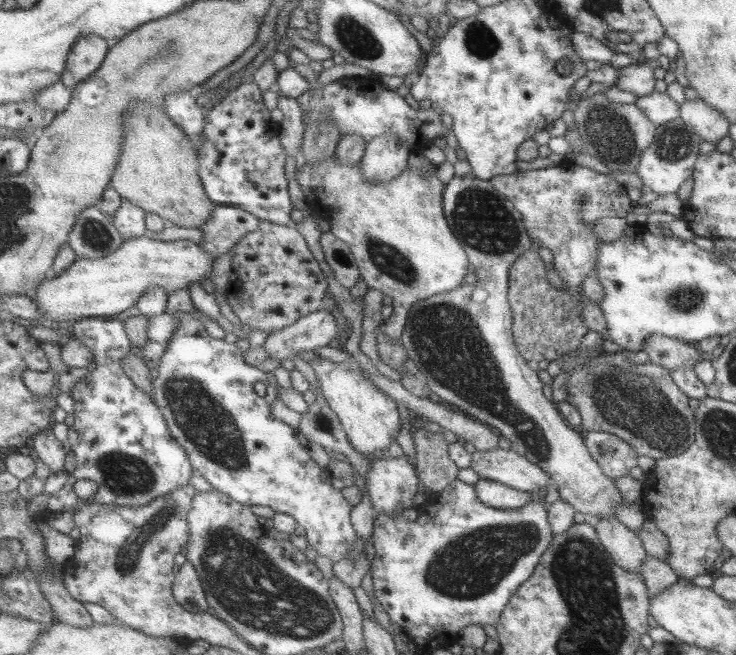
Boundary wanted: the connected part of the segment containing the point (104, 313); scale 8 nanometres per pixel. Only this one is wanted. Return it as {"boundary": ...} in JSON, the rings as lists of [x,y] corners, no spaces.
{"boundary":[[[147,236],[124,239],[119,251],[101,259],[79,258],[69,271],[63,272],[57,278],[46,278],[37,288],[36,296],[40,309],[44,312],[44,319],[61,322],[81,320],[91,317],[113,317],[121,314],[127,308],[136,305],[138,300],[153,287],[162,286],[168,296],[182,288],[190,288],[193,284],[203,284],[205,278],[211,276],[215,266],[215,258],[205,252],[200,244],[191,240],[153,240]]]}

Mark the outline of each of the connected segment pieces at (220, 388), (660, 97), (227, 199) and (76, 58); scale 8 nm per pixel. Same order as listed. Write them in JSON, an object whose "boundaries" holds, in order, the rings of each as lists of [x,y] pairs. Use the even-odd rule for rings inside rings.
{"boundaries":[[[[178,311],[171,313],[177,315],[177,318],[181,320],[181,325],[179,325],[175,337],[171,339],[167,352],[161,358],[158,376],[154,379],[155,390],[153,396],[154,400],[159,405],[159,408],[164,412],[165,420],[168,421],[172,435],[176,437],[176,439],[184,445],[185,450],[187,450],[189,458],[192,460],[193,469],[199,472],[199,474],[213,486],[213,489],[224,492],[243,504],[249,505],[250,507],[255,505],[269,506],[273,508],[273,510],[276,510],[277,513],[285,513],[294,516],[297,519],[297,522],[304,527],[308,544],[319,555],[327,557],[332,563],[348,558],[348,552],[358,544],[359,537],[356,528],[352,523],[352,510],[354,509],[354,504],[349,502],[348,497],[344,495],[344,492],[341,489],[338,490],[333,486],[332,476],[327,468],[321,468],[321,466],[311,458],[307,445],[304,445],[300,441],[299,430],[293,425],[287,424],[285,421],[272,416],[273,403],[279,397],[278,385],[269,382],[267,372],[265,372],[264,369],[249,364],[248,361],[245,360],[244,350],[241,350],[237,344],[225,342],[225,340],[217,340],[217,338],[211,338],[209,332],[207,332],[207,328],[203,326],[203,322],[195,317],[195,315],[189,312]],[[255,382],[262,382],[265,384],[267,388],[266,395],[259,396],[259,394],[253,390]]],[[[653,91],[647,96],[637,97],[634,105],[647,120],[660,127],[663,123],[680,118],[680,105],[665,92]]],[[[249,81],[228,92],[228,95],[216,104],[206,115],[204,130],[204,145],[200,152],[200,177],[205,191],[213,203],[227,204],[243,208],[257,216],[259,220],[298,228],[291,220],[291,212],[295,210],[289,196],[289,180],[285,174],[287,156],[280,139],[281,122],[275,122],[271,110],[265,106],[263,91],[255,81]]],[[[97,34],[82,36],[68,56],[62,80],[67,88],[74,89],[80,82],[91,78],[104,63],[112,42]]]]}

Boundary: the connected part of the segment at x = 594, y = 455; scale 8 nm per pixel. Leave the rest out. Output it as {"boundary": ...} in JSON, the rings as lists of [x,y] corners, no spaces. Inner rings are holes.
{"boundary":[[[583,432],[584,443],[591,458],[607,478],[617,479],[637,466],[638,454],[624,440],[610,432]]]}

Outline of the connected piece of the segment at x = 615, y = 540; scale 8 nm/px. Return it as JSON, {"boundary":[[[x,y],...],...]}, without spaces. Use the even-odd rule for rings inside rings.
{"boundary":[[[615,516],[597,518],[597,520],[591,520],[591,524],[596,530],[601,546],[608,552],[613,564],[627,572],[639,573],[647,553],[637,533],[627,529]]]}

